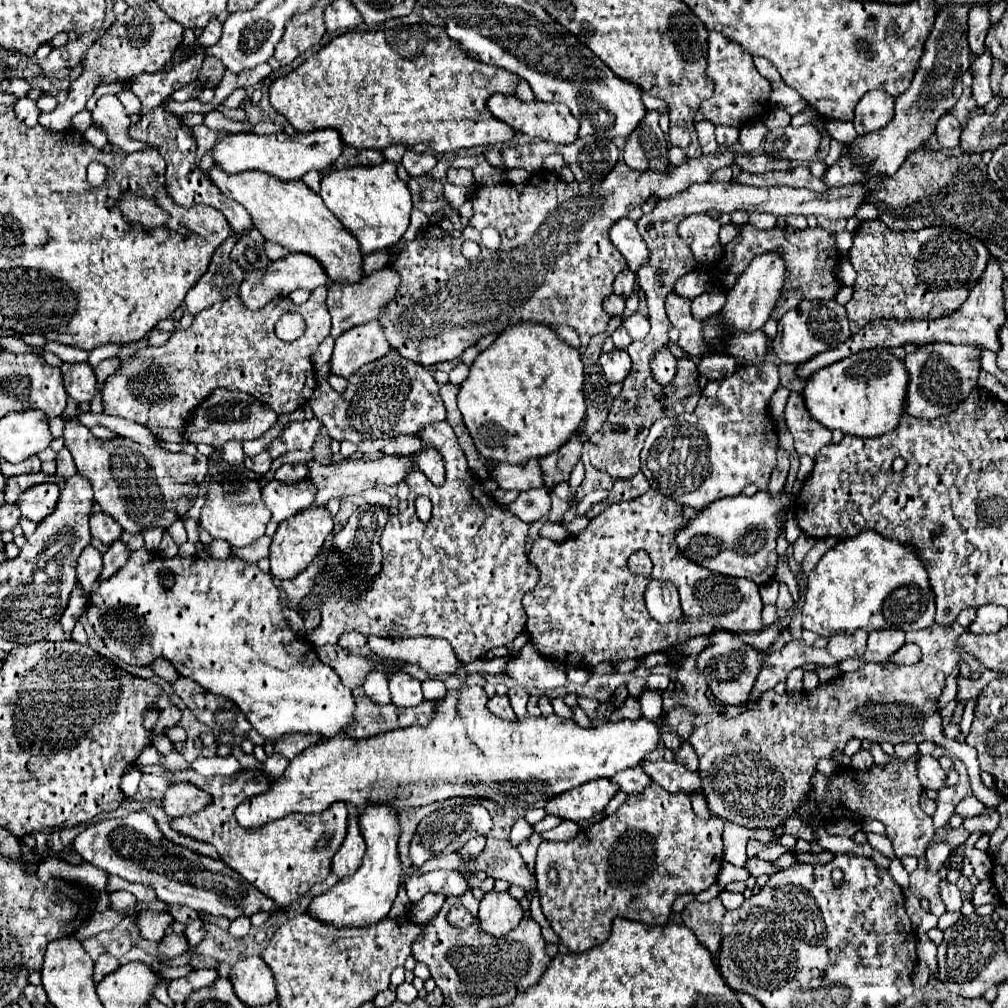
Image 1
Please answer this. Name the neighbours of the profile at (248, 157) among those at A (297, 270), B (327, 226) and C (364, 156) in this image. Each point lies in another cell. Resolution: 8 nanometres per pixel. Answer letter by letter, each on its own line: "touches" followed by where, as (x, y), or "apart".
A: apart
B: touches (255, 169)
C: touches (338, 156)

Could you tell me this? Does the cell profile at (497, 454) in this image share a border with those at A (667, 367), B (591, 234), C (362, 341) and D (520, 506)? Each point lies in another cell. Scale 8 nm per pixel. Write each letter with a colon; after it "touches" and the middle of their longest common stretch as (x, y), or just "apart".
A: apart
B: touches (532, 321)
C: apart
D: apart

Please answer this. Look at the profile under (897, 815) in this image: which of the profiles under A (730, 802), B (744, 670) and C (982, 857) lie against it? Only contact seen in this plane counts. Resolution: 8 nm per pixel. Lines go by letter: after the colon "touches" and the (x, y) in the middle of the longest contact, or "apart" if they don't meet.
A: touches (806, 794)
B: apart
C: apart

